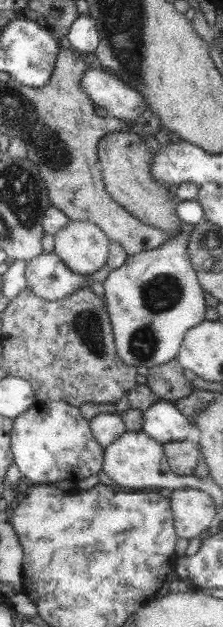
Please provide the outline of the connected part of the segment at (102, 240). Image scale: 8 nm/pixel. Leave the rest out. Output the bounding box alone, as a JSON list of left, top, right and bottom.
[54,221,111,275]

